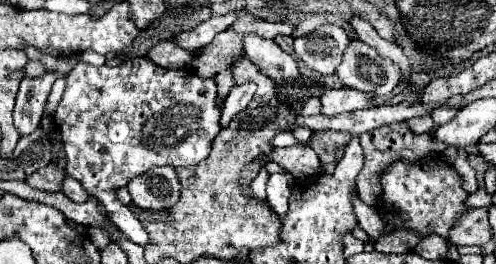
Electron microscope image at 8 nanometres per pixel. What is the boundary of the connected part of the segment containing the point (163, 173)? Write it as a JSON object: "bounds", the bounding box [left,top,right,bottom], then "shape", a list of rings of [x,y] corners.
{"bounds":[128,166,180,208],"shape":[[[154,166],[142,176],[136,176],[128,182],[128,192],[132,202],[142,208],[170,208],[178,202],[180,182],[170,166]]]}

